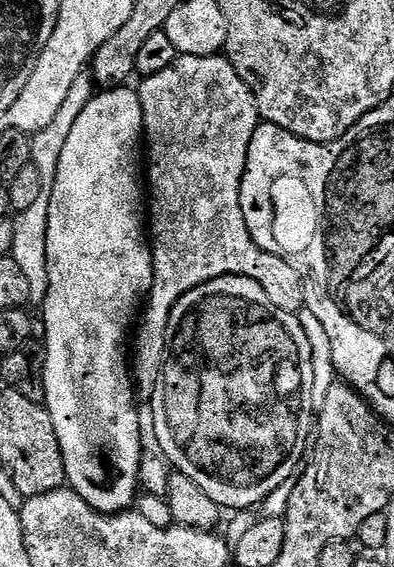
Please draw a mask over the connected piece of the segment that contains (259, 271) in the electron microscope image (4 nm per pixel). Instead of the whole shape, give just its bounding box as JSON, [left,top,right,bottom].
[131,54,305,396]

